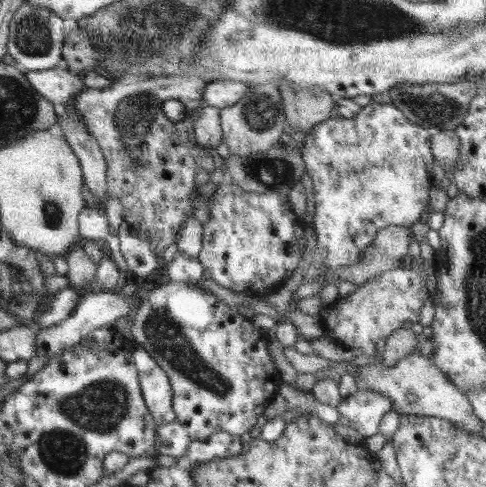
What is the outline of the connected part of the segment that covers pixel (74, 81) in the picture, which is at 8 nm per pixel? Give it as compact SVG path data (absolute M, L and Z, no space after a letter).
M57 65L52 70L23 71L32 86L54 105L62 105L87 89L83 78Z

